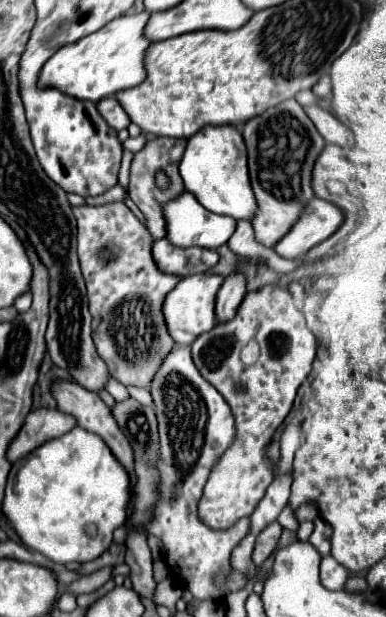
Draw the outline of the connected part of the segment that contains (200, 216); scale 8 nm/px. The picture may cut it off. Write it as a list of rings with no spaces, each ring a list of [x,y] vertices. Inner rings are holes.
[[[181,193],[181,197],[169,201],[165,205],[165,221],[167,221],[167,239],[177,247],[205,247],[219,249],[229,241],[235,231],[235,221],[231,217],[221,217],[203,209],[191,193]]]

